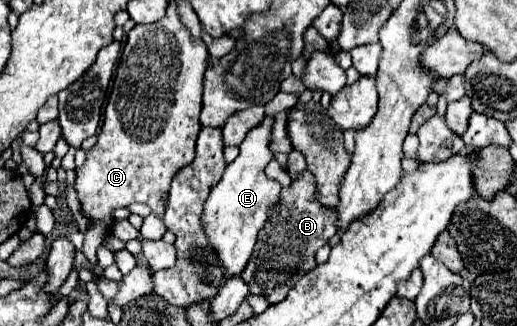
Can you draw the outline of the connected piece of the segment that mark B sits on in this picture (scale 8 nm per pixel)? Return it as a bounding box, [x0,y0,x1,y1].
[240,171,336,303]

